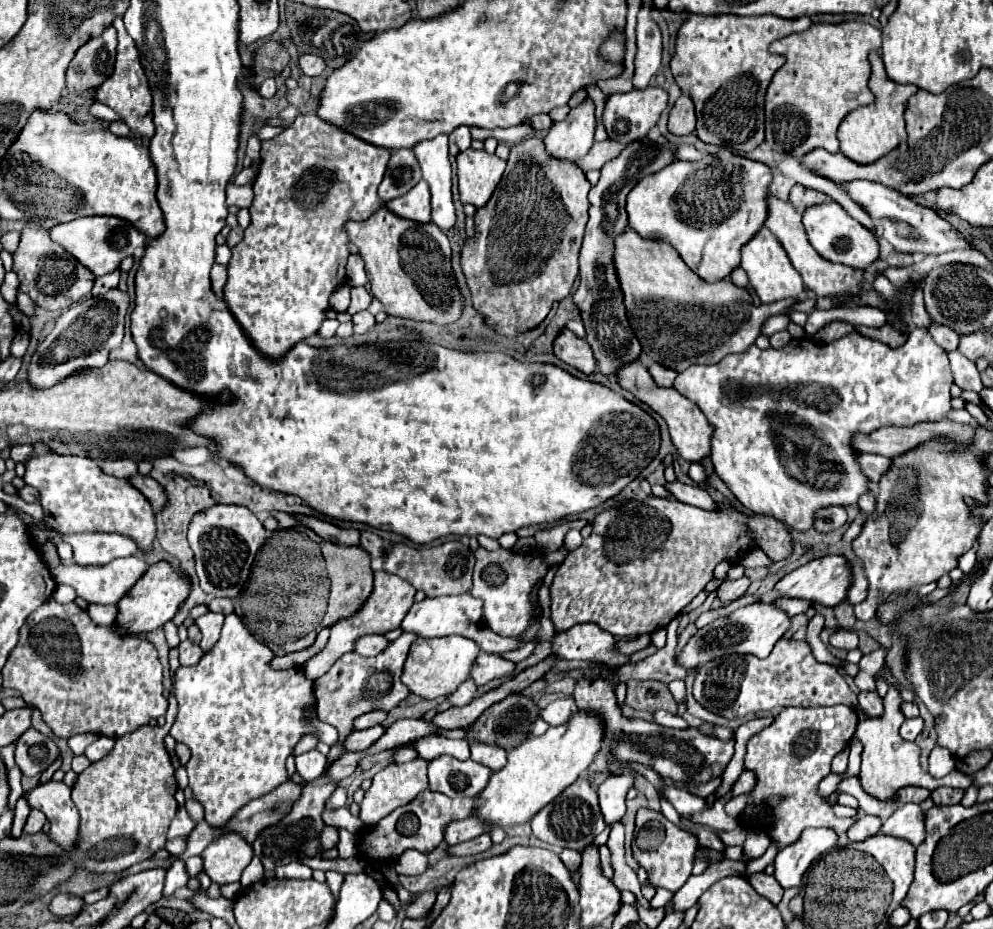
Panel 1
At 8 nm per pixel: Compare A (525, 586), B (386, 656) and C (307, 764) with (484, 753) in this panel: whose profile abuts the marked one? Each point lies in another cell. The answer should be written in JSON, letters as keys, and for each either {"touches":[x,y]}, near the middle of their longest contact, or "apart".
{"A":"apart","B":"apart","C":"apart"}

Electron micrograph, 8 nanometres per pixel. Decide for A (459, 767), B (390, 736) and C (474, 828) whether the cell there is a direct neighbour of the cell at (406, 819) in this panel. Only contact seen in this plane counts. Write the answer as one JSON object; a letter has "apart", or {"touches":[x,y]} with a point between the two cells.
{"A":{"touches":[450,796]},"B":"apart","C":{"touches":[450,823]}}

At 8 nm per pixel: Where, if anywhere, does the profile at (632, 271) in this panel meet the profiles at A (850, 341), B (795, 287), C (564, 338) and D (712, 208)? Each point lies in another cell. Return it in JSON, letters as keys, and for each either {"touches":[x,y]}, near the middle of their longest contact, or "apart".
{"A":{"touches":[716,362]},"B":{"touches":[780,300]},"C":"apart","D":{"touches":[679,255]}}

